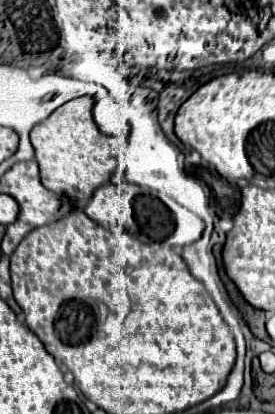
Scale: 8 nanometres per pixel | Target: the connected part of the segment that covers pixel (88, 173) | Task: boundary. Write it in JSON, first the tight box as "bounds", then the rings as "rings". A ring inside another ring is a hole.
{"bounds":[30,96,114,200],"rings":[[[80,96],[64,106],[56,108],[44,122],[40,122],[30,132],[30,142],[36,152],[36,162],[40,166],[42,184],[72,200],[90,200],[92,192],[110,182],[114,174],[114,138],[104,136],[92,118],[94,100],[90,96]]]}

